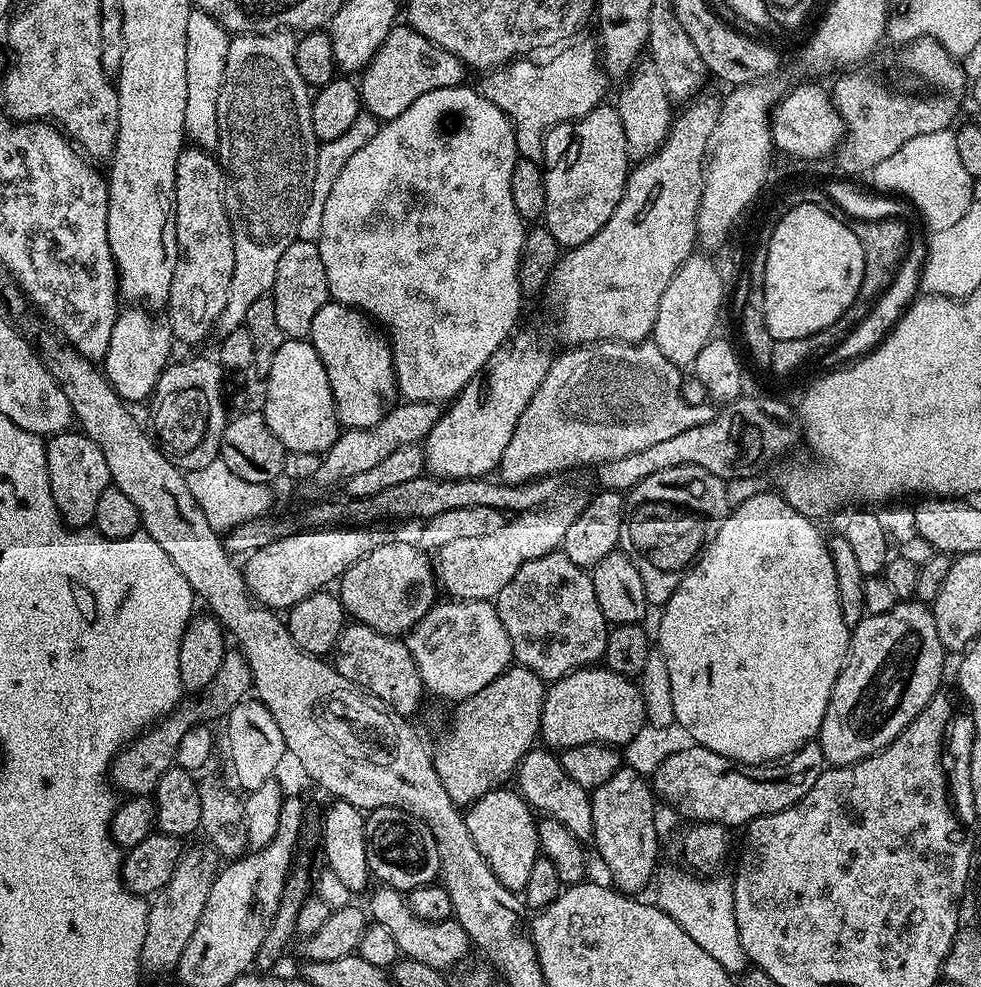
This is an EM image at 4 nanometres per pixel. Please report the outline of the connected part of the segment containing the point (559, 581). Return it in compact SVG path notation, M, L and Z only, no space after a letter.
M562 550L524 563L499 592L494 605L511 640L513 659L521 667L538 674L545 682L560 680L566 673L578 668L591 667L604 657L610 626L595 597L592 577L585 569L570 561L570 558L566 558Z

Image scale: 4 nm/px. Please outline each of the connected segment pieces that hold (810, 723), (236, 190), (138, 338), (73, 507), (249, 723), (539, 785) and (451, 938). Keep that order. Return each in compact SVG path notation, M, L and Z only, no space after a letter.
M765 490L754 494L747 502L735 505L722 530L704 549L696 563L682 578L678 590L662 605L664 612L660 616L660 629L654 632L654 640L662 658L666 658L666 667L670 669L670 694L674 694L674 714L676 724L688 731L693 745L714 750L737 764L763 764L780 762L792 755L805 744L815 741L820 735L822 718L834 690L834 682L844 668L848 658L850 626L842 618L842 606L838 602L838 578L834 574L834 562L830 558L828 540L809 517L802 515L794 506L790 506L784 497L775 491Z
M288 30L261 36L236 34L228 42L224 81L218 94L218 159L224 169L224 205L234 238L234 278L230 278L226 306L216 319L215 331L220 336L241 327L251 304L271 293L278 261L286 246L299 237L301 223L312 203L318 141L312 121L313 93L302 74L298 74L298 62L294 62L296 42L297 37Z
M128 306L121 311L114 322L114 331L110 333L110 346L102 361L102 371L108 377L112 388L124 399L147 401L156 391L158 378L170 363L168 355L172 352L174 337L171 328L163 319L155 320L151 311L140 306Z
M83 431L58 432L46 440L50 490L60 511L60 519L73 530L84 530L95 521L98 498L112 484L112 475L102 458L102 450Z
M255 698L238 702L234 710L226 717L228 724L228 756L232 759L232 768L236 771L236 780L244 787L245 793L258 790L262 782L273 779L283 762L286 760L286 749L282 730L278 730L278 722L274 722L274 714L266 710L266 706Z
M543 751L528 752L520 761L518 791L537 813L544 812L540 814L566 826L566 830L570 830L570 834L577 836L581 842L587 841L592 835L592 797L589 789L578 786L578 782L562 770L559 759L551 751Z
M376 886L371 889L372 897L366 903L366 912L375 923L386 926L390 934L394 934L394 942L398 942L401 953L407 959L414 962L426 962L426 966L447 970L455 966L459 960L464 960L468 956L468 948L473 947L466 930L454 918L447 920L430 921L418 918L414 910L406 903L405 893L398 888L387 886Z

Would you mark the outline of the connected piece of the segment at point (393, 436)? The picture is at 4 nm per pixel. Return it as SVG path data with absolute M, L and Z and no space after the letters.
M397 403L378 422L369 428L350 428L341 431L334 443L323 453L320 465L314 477L315 483L343 485L351 476L375 466L388 454L403 448L407 444L419 445L430 434L434 422L442 414L440 404Z

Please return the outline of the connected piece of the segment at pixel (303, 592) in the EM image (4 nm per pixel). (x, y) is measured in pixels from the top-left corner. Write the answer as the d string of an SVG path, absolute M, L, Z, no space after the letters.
M368 526L293 530L270 542L270 546L262 546L245 559L248 561L243 561L242 573L248 591L265 608L292 608L311 592L327 589L331 580L332 583L339 581L349 566L377 548L382 543L382 536L372 530Z

